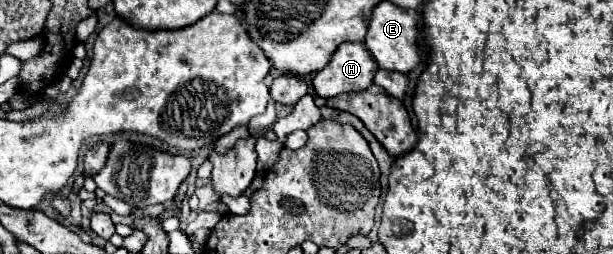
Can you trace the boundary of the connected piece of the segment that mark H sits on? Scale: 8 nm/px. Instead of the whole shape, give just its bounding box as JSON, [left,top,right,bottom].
[313,42,377,98]

